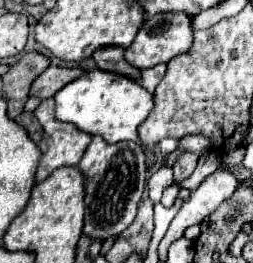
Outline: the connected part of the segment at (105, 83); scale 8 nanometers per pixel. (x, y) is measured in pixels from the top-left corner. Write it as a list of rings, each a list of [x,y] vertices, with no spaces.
[[[91,70],[67,84],[63,90],[55,94],[55,118],[63,122],[73,122],[79,130],[87,134],[99,134],[107,142],[121,142],[133,140],[139,142],[137,128],[149,116],[153,108],[153,94],[147,92],[139,80],[133,80],[123,74],[105,72],[105,70]]]

